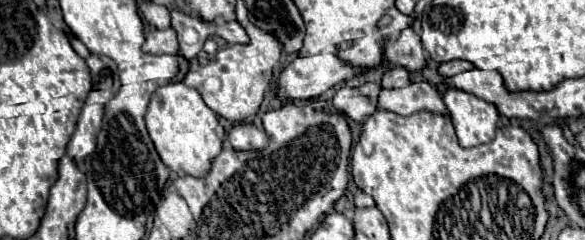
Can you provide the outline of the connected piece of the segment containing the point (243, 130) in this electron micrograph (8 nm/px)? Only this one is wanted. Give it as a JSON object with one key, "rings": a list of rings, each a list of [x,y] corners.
{"rings":[[[235,123],[227,135],[233,149],[239,151],[251,151],[251,149],[263,149],[269,143],[269,137],[263,129],[255,127],[253,123]]]}

